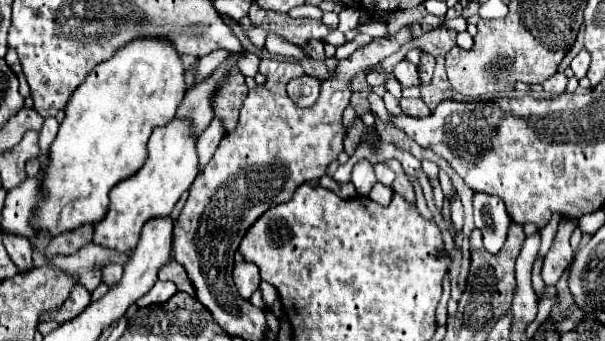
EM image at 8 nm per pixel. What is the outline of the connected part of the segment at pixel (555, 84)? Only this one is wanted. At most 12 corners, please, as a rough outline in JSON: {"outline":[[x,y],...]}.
{"outline":[[555,73],[543,83],[547,93],[563,93],[567,87],[565,73]]}

